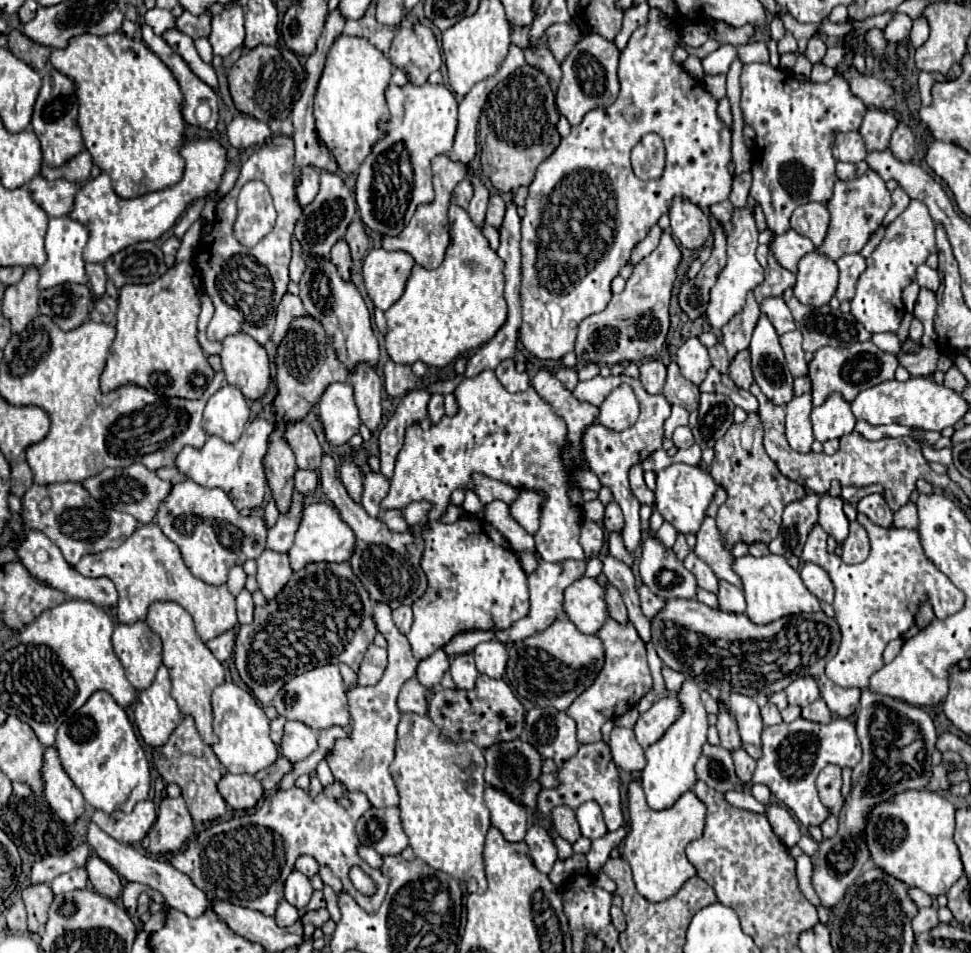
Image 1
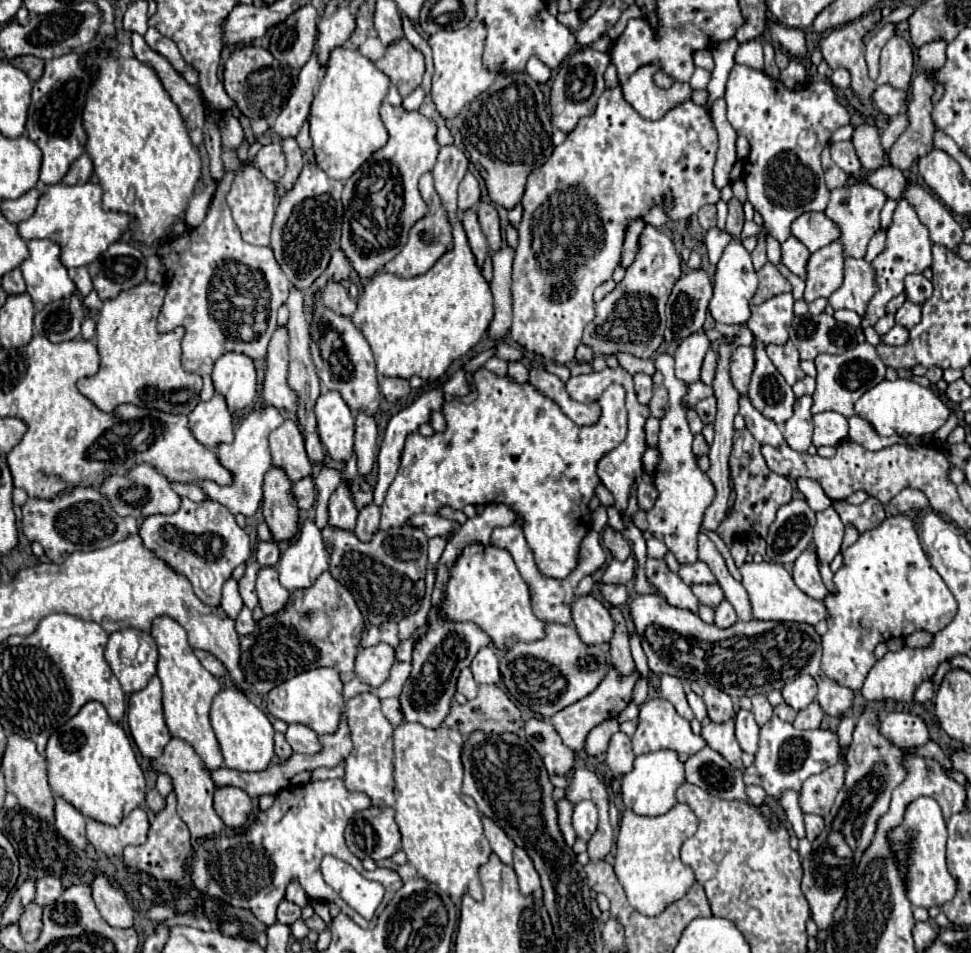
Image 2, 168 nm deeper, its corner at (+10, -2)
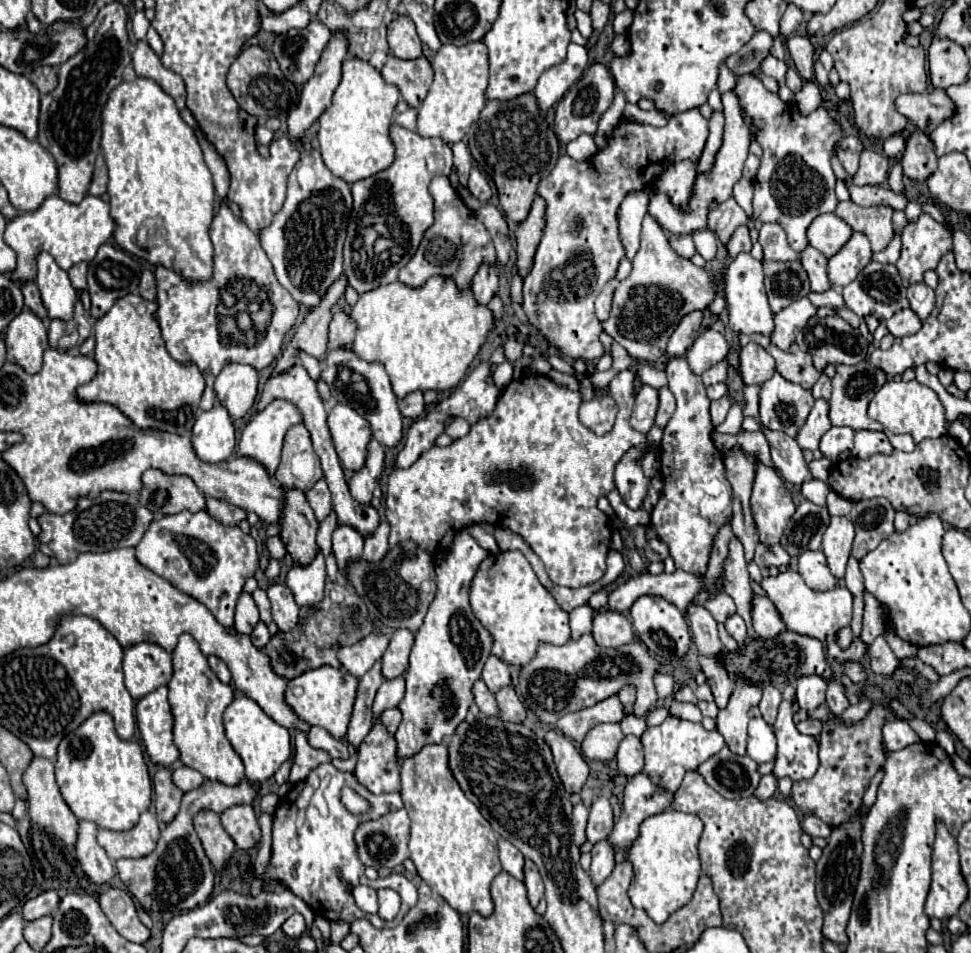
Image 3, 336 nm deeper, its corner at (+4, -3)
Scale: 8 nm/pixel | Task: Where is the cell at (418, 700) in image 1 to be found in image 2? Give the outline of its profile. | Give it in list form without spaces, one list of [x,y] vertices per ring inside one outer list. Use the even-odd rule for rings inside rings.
[[[386,698],[386,700],[382,700],[382,712],[384,712],[384,716],[388,718],[388,722],[390,722],[392,726],[402,724],[402,720],[404,720],[398,698]]]

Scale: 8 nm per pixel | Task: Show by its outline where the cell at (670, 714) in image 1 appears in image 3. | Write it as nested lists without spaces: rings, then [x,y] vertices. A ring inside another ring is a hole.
[[[668,715],[662,725],[648,727],[642,735],[646,765],[644,771],[658,783],[662,783],[668,791],[676,791],[682,783],[684,773],[696,771],[700,763],[710,759],[724,747],[724,739],[718,731],[706,731],[700,723],[692,723],[674,715]]]

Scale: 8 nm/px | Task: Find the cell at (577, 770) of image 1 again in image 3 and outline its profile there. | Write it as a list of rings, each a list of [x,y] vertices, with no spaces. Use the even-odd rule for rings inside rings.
[[[602,839],[602,843],[596,843],[592,849],[592,867],[590,877],[594,885],[600,885],[614,869],[614,845],[608,839]]]

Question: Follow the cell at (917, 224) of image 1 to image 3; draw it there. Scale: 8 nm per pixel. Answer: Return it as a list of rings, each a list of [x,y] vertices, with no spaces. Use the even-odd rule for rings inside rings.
[[[928,213],[908,223],[902,231],[902,255],[896,263],[902,283],[922,281],[928,269],[936,269],[940,257],[952,249],[952,235]]]

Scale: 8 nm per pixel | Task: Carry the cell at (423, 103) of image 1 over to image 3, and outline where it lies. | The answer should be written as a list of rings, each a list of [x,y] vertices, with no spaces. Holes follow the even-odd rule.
[[[392,123],[390,137],[396,147],[396,159],[378,175],[366,177],[352,185],[354,209],[352,223],[344,243],[344,271],[348,285],[358,293],[372,291],[398,279],[398,271],[416,253],[424,231],[432,225],[432,197],[428,185],[436,175],[448,175],[452,167],[452,149],[442,139],[426,139]]]

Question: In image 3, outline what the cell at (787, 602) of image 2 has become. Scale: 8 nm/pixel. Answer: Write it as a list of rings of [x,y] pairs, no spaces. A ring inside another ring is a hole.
[[[790,569],[778,573],[776,577],[770,575],[770,577],[762,579],[760,585],[766,591],[768,599],[774,603],[776,611],[780,613],[786,629],[796,631],[800,635],[810,635],[810,637],[824,641],[826,635],[838,633],[852,619],[852,595],[848,589],[834,587],[832,591],[824,591],[824,593],[814,591],[802,581],[800,573],[790,571]]]

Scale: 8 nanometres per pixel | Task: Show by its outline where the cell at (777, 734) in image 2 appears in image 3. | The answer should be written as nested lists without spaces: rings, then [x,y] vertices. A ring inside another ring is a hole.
[[[788,701],[780,703],[776,717],[774,735],[778,739],[778,751],[774,759],[772,775],[780,781],[790,777],[792,781],[812,779],[818,771],[818,739],[812,735],[802,735],[792,721],[792,705]]]

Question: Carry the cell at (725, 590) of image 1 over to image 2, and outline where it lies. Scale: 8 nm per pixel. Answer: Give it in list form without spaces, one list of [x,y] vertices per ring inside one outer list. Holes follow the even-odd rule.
[[[724,600],[724,602],[720,602],[720,606],[716,608],[716,626],[718,628],[730,628],[734,622],[736,622],[738,618],[736,618],[736,612],[732,610],[732,604],[728,602],[728,600]]]

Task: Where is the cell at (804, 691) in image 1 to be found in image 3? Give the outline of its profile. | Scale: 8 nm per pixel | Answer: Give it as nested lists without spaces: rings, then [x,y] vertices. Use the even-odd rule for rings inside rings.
[[[808,675],[796,683],[796,703],[804,711],[814,711],[824,703],[826,681],[820,675]]]

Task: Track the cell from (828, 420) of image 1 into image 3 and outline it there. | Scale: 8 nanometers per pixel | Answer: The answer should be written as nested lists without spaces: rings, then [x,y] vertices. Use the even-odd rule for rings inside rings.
[[[830,427],[820,441],[822,455],[826,455],[836,463],[842,451],[852,449],[852,437],[854,437],[854,431],[850,427]]]

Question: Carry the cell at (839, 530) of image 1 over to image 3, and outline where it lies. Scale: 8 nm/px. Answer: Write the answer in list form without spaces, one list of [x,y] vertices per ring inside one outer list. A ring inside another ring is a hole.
[[[832,517],[822,539],[822,551],[834,577],[844,577],[846,561],[854,541],[854,523],[848,517]]]

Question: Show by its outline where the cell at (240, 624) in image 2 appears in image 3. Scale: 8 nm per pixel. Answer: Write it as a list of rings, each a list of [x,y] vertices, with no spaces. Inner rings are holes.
[[[258,621],[258,625],[254,627],[254,631],[252,631],[252,643],[260,649],[260,647],[264,647],[266,643],[268,643],[268,639],[270,639],[270,633],[268,633],[268,629],[266,629],[266,623],[264,621]]]

